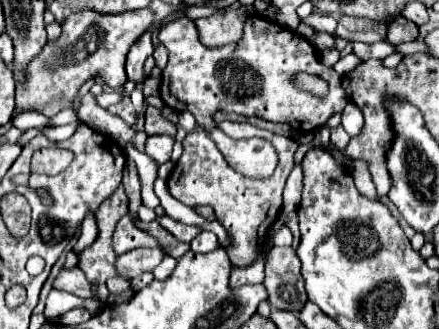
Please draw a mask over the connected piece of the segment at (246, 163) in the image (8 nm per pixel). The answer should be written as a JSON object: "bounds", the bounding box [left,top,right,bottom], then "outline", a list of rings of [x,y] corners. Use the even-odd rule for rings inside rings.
{"bounds":[159,16,347,178],"outline":[[[253,16],[245,22],[241,44],[219,48],[203,46],[203,42],[199,42],[197,38],[197,28],[191,18],[169,22],[159,30],[159,40],[169,50],[169,64],[163,70],[159,88],[163,102],[169,108],[181,106],[189,110],[195,116],[197,124],[203,130],[209,130],[209,136],[221,150],[225,160],[243,176],[269,178],[269,174],[273,174],[273,168],[277,166],[277,152],[269,142],[261,138],[230,139],[217,127],[213,119],[216,112],[259,116],[271,122],[287,123],[297,131],[312,132],[325,125],[334,114],[342,113],[347,104],[345,90],[341,88],[341,76],[319,60],[319,50],[311,42],[259,16]],[[297,72],[317,74],[327,80],[329,94],[325,98],[313,98],[305,92],[299,92],[291,84],[291,76]]]}

